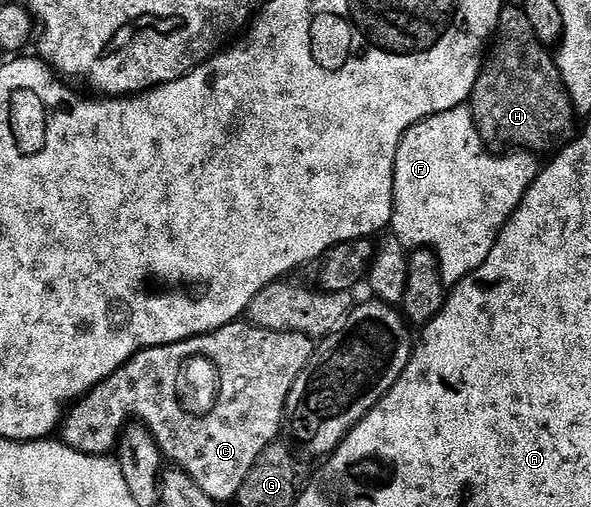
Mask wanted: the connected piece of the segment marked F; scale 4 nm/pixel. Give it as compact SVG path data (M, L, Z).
M463 106L444 110L416 122L402 136L394 159L394 209L389 231L403 249L429 248L438 256L442 283L459 284L488 258L498 232L520 206L524 194L539 174L539 157L529 150L518 150L514 156L495 154L478 133L474 115Z

